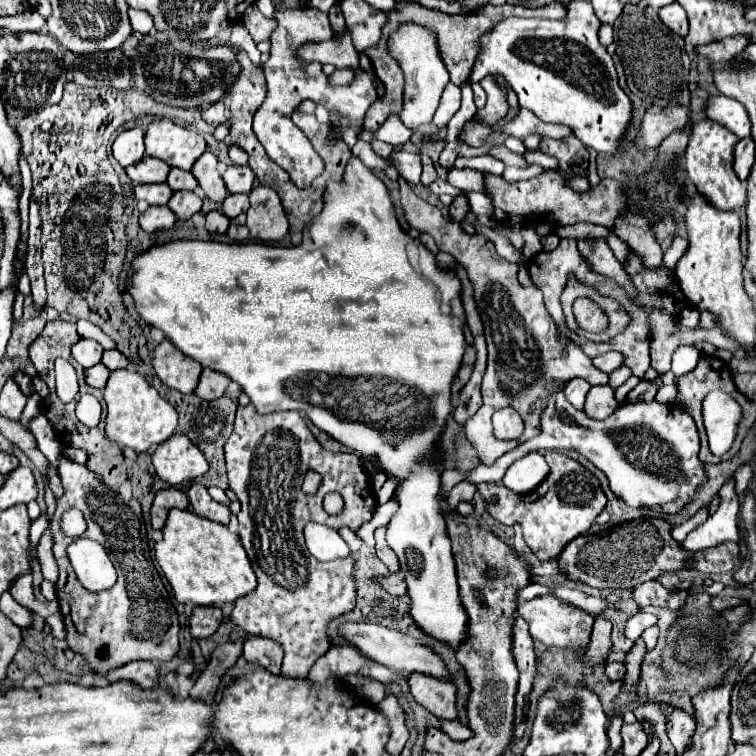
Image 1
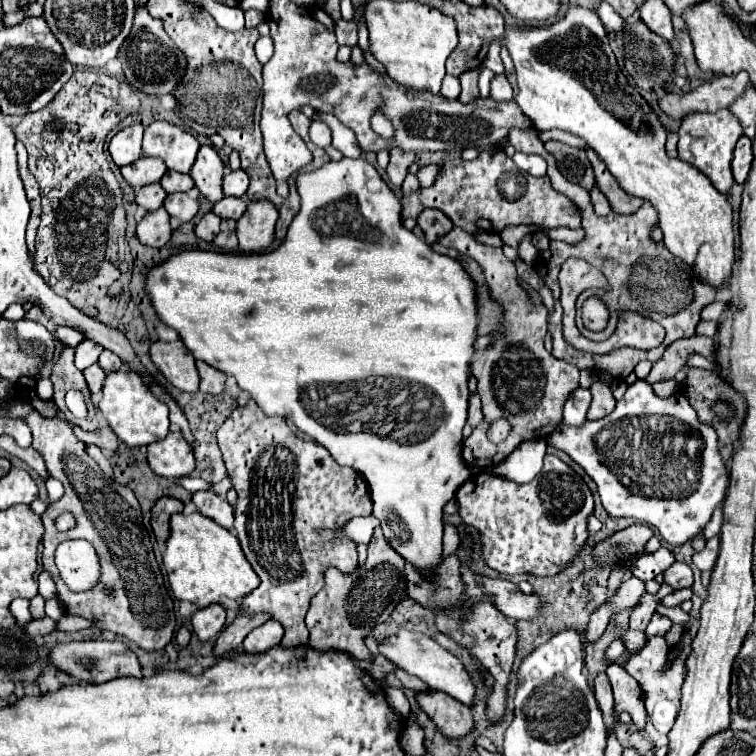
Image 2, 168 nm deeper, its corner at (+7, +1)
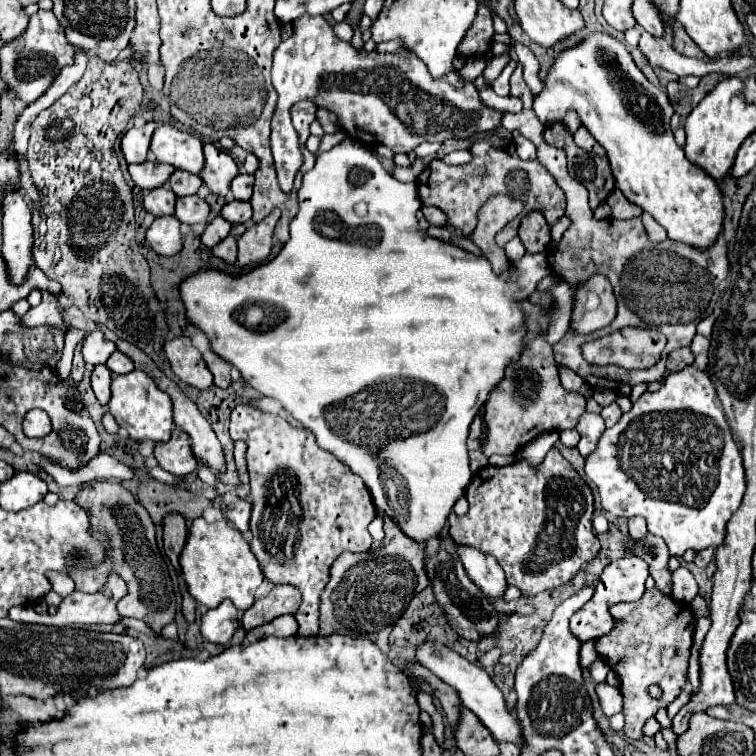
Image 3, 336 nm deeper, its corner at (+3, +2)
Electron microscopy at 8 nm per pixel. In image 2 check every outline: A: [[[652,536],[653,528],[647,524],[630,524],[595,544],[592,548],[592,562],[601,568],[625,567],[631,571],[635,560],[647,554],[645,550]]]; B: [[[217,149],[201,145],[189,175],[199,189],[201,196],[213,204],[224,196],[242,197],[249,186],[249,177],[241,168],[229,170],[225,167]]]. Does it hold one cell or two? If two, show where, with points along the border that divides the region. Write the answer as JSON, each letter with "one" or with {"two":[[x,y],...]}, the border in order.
{"A":"one","B":{"two":[[226,168],[222,174],[222,192],[224,195]]}}

